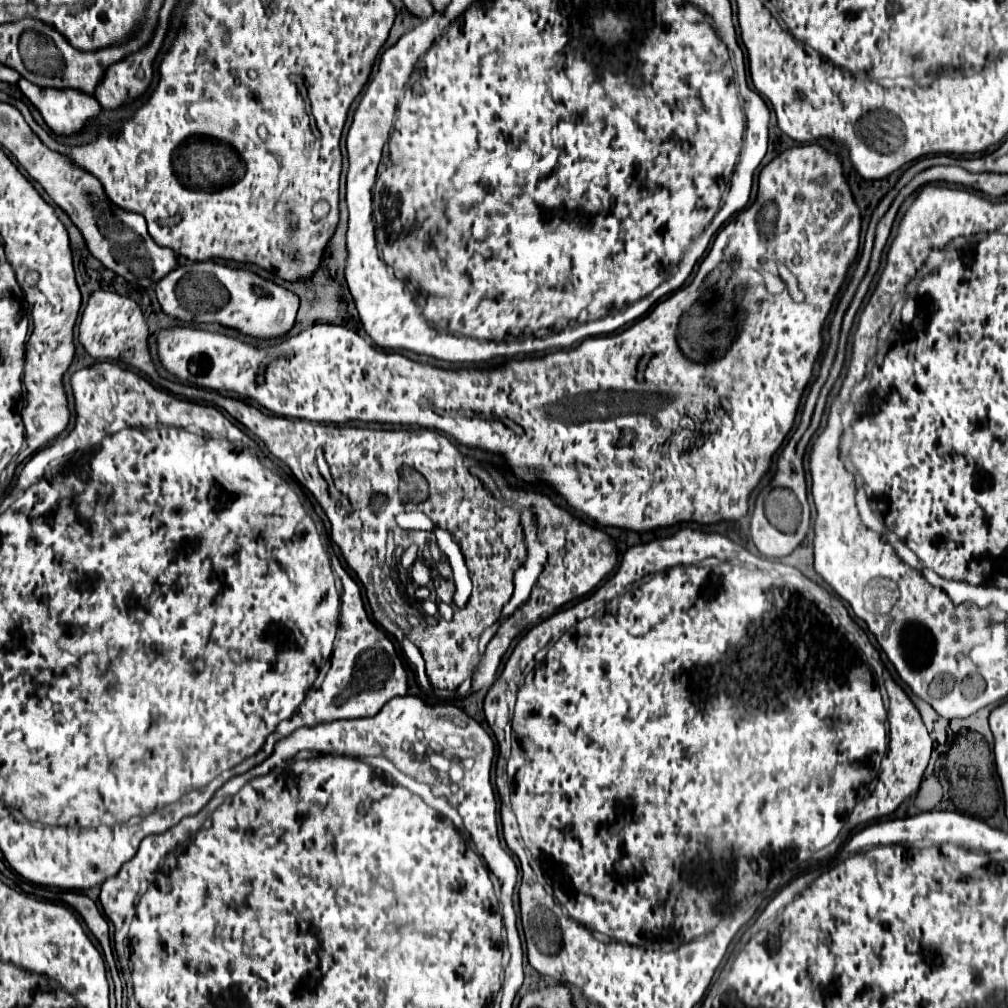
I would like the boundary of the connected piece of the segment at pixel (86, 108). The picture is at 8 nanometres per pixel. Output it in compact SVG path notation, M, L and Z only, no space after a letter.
M23 77L17 85L23 95L39 109L45 123L59 135L77 133L101 111L101 105L95 101L95 97L81 93L79 89L41 89Z

